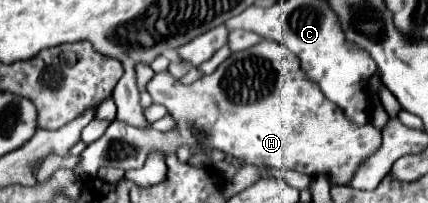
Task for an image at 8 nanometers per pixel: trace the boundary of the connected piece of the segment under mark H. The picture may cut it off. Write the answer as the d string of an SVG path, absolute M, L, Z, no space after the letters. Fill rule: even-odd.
M263 40L255 44L253 48L233 52L213 74L203 76L201 80L193 84L181 84L171 78L169 72L157 72L147 82L149 94L167 94L167 110L171 110L175 118L175 128L169 132L157 132L155 128L135 128L121 120L115 120L109 124L105 134L91 142L75 168L75 176L81 180L91 180L97 176L97 170L103 166L115 166L123 170L141 168L151 152L161 152L163 156L177 154L181 146L187 146L193 150L193 156L189 158L189 164L195 168L211 168L213 150L221 150L225 154L231 154L235 158L241 158L249 164L257 166L273 166L279 170L297 170L307 176L311 174L331 174L337 184L347 184L351 176L355 174L357 166L379 148L381 144L381 132L373 128L371 124L357 126L353 124L347 114L331 100L323 96L319 86L307 78L307 74L299 66L299 58L289 52L285 46L281 46L275 40ZM195 134L201 134L203 140L199 140Z

